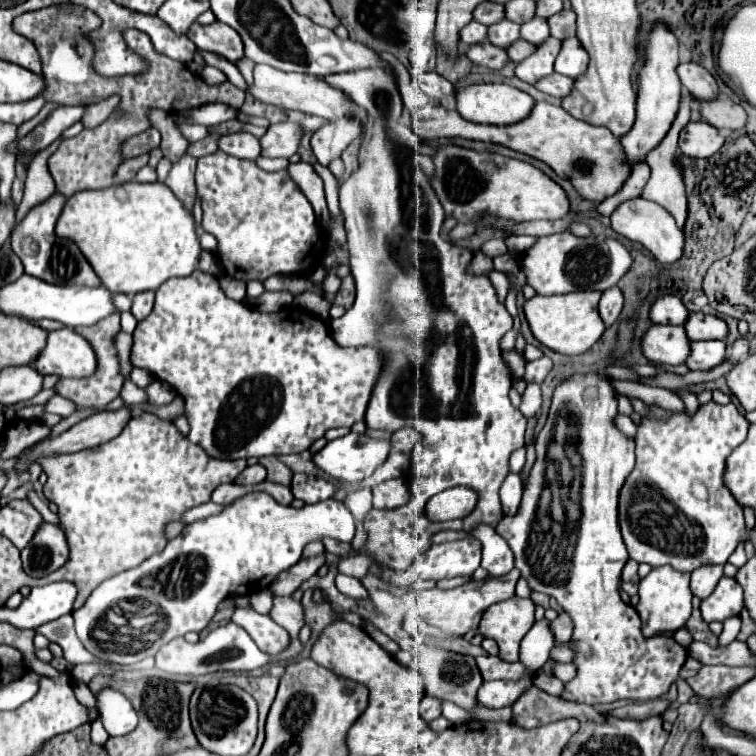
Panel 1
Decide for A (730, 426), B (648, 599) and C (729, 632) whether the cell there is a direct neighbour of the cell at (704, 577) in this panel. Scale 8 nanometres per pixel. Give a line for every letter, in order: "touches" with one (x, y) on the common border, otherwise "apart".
A: touches (706, 565)
B: touches (689, 586)
C: apart

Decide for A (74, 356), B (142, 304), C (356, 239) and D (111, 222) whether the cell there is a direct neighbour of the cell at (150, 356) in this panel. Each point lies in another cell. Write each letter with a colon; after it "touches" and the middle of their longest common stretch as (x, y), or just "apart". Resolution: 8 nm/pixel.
A: apart
B: touches (152, 308)
C: touches (356, 346)
D: touches (176, 276)

